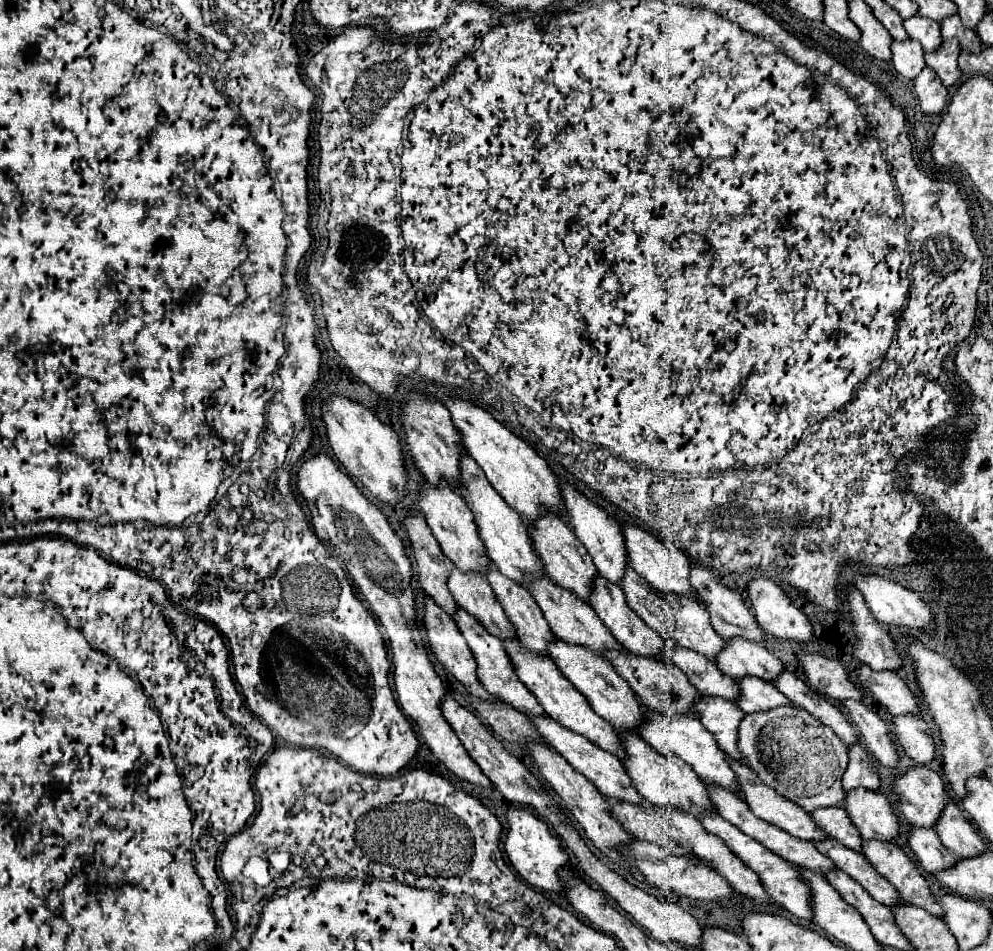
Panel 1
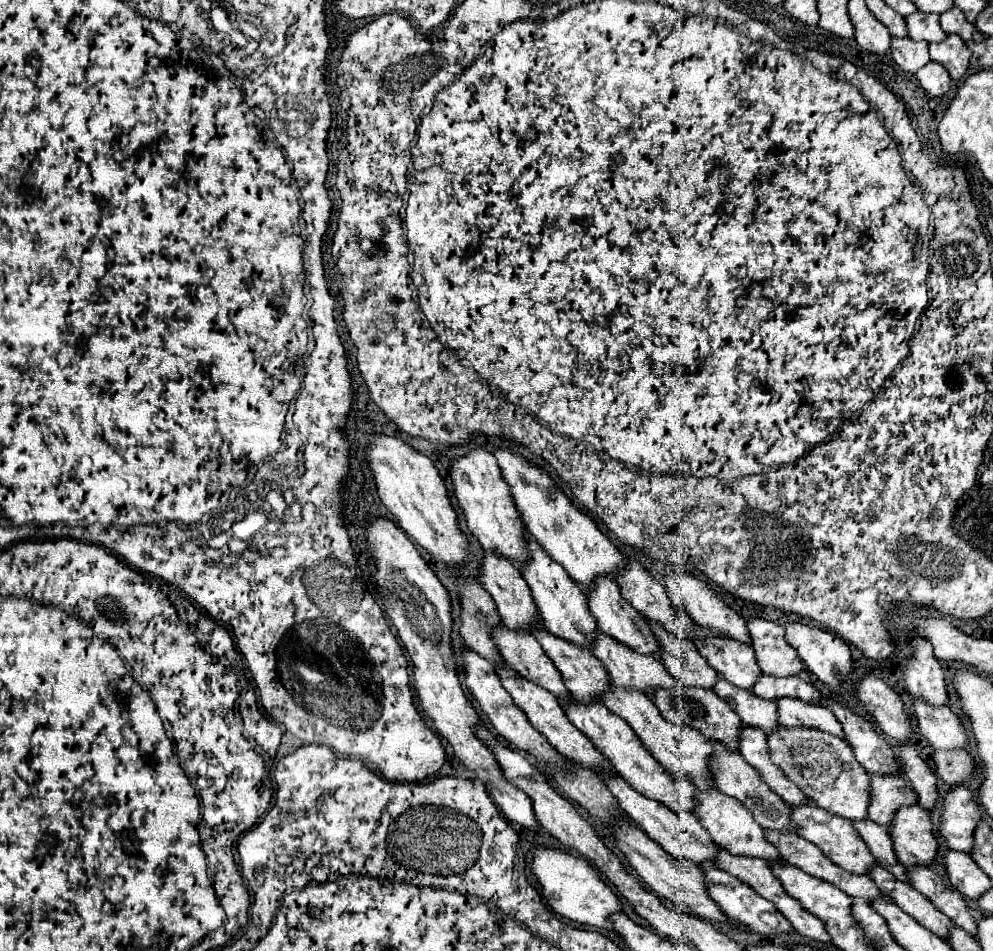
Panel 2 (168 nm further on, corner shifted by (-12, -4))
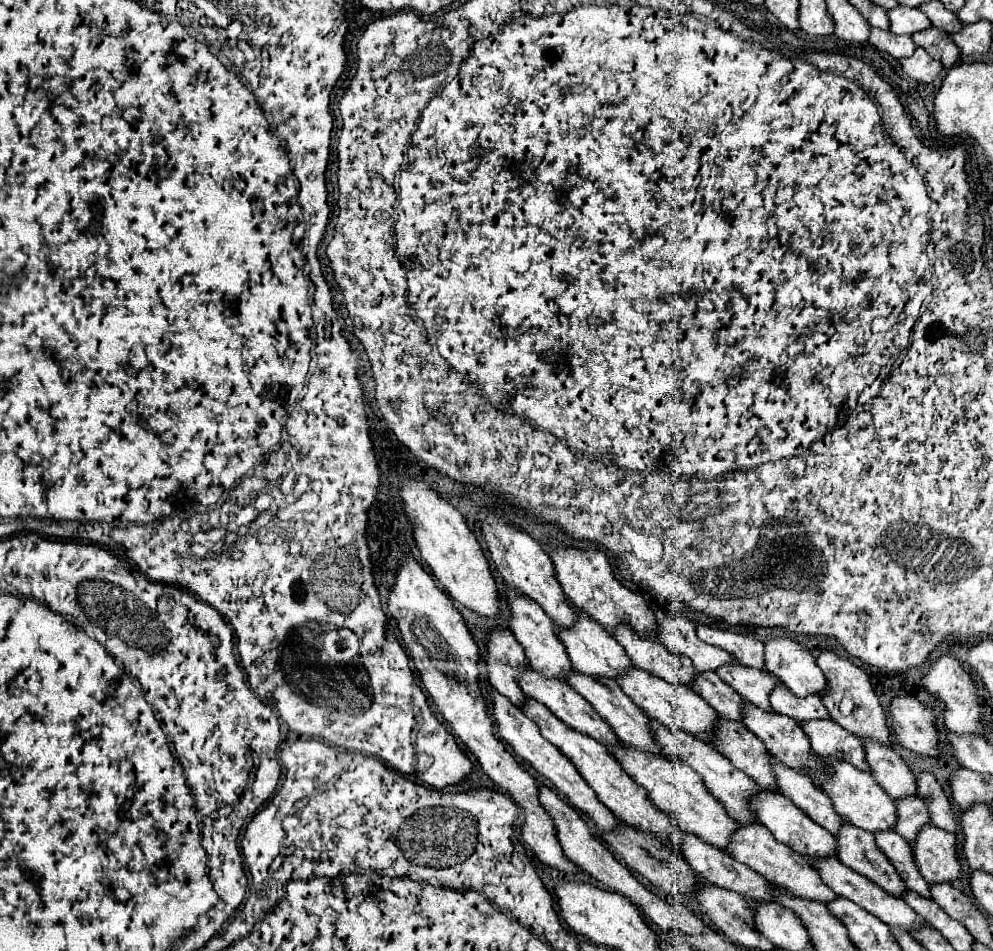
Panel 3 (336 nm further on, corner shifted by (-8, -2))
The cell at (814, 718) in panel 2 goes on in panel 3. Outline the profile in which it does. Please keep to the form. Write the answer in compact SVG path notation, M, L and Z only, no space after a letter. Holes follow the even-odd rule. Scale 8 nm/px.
M826 718L826 720L806 720L798 724L804 730L804 734L810 738L810 746L816 754L838 756L858 766L860 770L866 770L862 740L844 730L838 722Z

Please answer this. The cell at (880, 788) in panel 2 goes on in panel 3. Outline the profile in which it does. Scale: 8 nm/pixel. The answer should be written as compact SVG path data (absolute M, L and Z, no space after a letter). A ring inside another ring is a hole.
M918 796L896 798L894 804L896 804L896 812L898 812L894 832L904 836L908 842L912 842L914 834L918 832L918 826L924 826L924 824L930 822L926 804Z

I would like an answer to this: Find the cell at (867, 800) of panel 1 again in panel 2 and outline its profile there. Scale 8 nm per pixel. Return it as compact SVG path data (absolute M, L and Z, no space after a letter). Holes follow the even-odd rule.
M918 804L904 806L896 812L890 826L898 860L908 866L932 866L938 854L938 842L932 830L932 820Z

